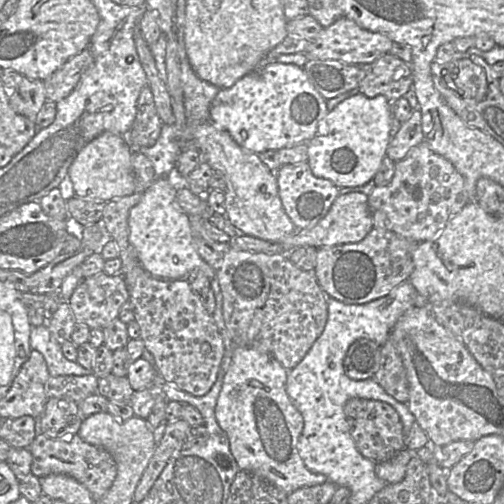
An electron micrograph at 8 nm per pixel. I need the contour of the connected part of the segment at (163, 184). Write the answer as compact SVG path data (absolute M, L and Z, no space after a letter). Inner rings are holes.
M156 177L129 212L129 242L134 247L142 267L156 278L186 279L193 269L200 269L213 280L216 273L195 248L189 216L177 207L176 192L177 189L167 177Z

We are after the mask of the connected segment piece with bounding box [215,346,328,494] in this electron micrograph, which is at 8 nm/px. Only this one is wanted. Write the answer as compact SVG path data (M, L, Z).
M235 346L231 364L224 376L223 385L215 406L219 426L227 434L230 449L240 470L262 477L281 488L287 494L307 486L328 481L323 474L311 472L298 452L298 440L303 430L303 417L286 392L288 370L267 353L251 348Z

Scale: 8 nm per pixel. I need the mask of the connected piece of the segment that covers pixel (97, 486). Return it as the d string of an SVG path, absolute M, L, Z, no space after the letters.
M37 434L29 451L32 455L32 475L38 478L50 474L70 476L84 485L96 502L107 493L117 475L117 466L111 454L101 447L83 441L78 434L62 439L51 439Z

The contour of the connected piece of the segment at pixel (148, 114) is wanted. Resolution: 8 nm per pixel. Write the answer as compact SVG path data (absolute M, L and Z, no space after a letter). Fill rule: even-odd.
M146 85L138 98L134 123L124 137L132 149L151 147L159 138L163 124L157 112L152 91Z

